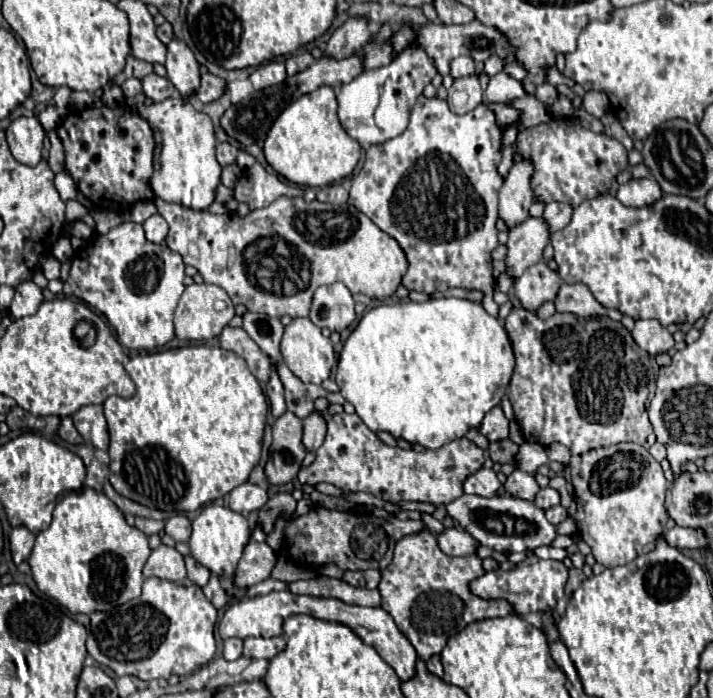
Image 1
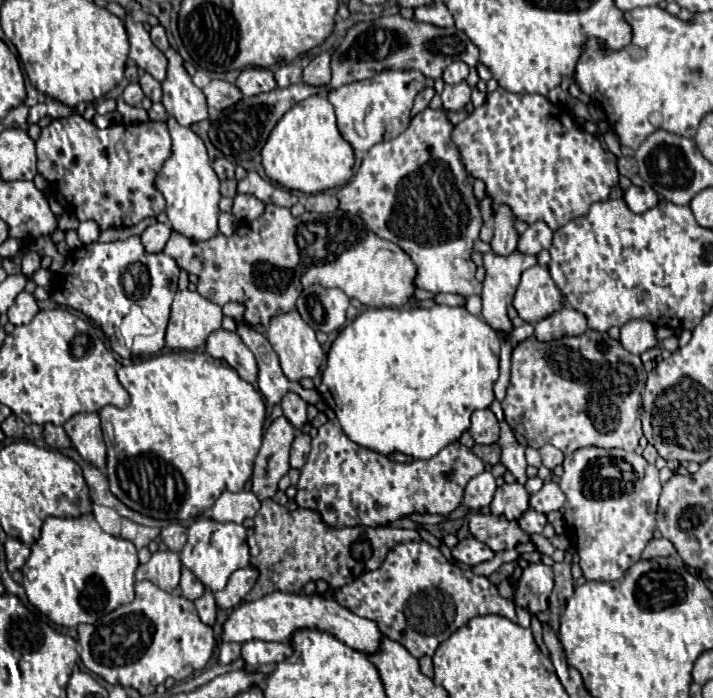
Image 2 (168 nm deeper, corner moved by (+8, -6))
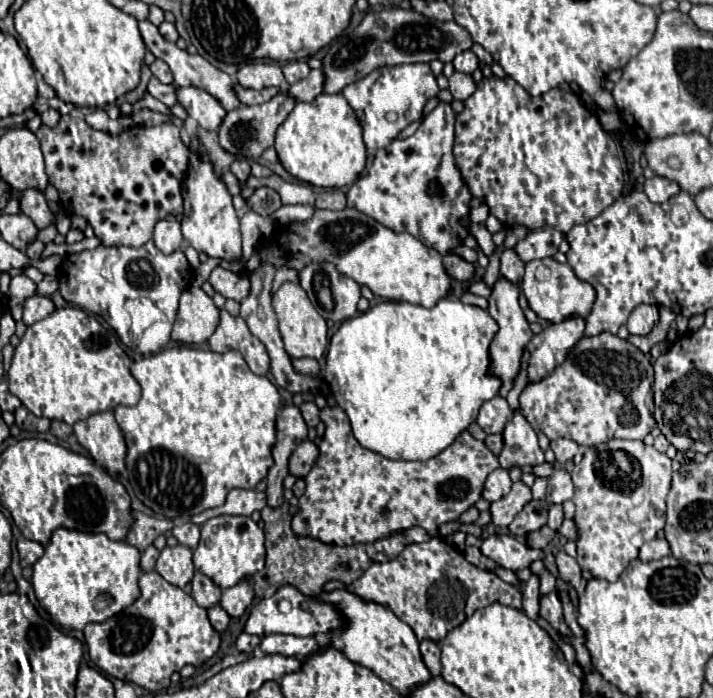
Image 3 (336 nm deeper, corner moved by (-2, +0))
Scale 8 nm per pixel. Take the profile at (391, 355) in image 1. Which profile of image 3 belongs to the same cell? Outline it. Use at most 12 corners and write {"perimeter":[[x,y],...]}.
{"perimeter":[[378,302],[330,338],[356,440],[428,460],[500,380],[494,318]]}

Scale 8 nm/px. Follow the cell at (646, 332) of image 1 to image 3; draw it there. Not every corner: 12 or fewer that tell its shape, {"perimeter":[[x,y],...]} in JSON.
{"perimeter":[[656,304],[632,310],[626,328],[646,336],[658,322]]}

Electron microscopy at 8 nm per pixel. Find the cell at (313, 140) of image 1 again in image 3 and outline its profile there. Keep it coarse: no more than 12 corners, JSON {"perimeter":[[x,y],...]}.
{"perimeter":[[342,94],[296,104],[274,148],[294,178],[352,184],[362,128]]}

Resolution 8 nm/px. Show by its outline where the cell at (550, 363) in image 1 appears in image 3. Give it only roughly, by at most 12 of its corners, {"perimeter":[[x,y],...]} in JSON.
{"perimeter":[[582,338],[520,410],[548,438],[598,446],[656,426],[648,358]]}

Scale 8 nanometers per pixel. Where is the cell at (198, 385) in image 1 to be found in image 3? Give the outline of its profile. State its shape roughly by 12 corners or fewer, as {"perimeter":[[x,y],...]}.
{"perimeter":[[238,350],[134,361],[136,496],[190,518],[272,468],[280,394]]}

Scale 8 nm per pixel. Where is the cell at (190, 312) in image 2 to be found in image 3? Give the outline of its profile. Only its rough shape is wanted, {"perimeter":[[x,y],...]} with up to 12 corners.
{"perimeter":[[200,288],[180,296],[172,340],[206,342],[218,308]]}

